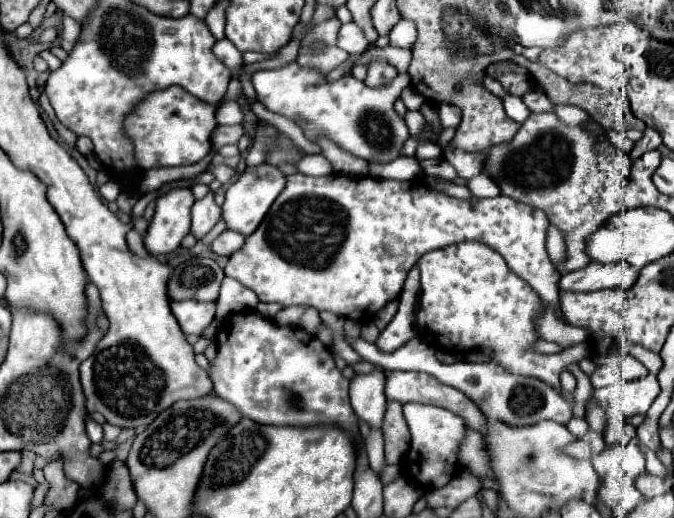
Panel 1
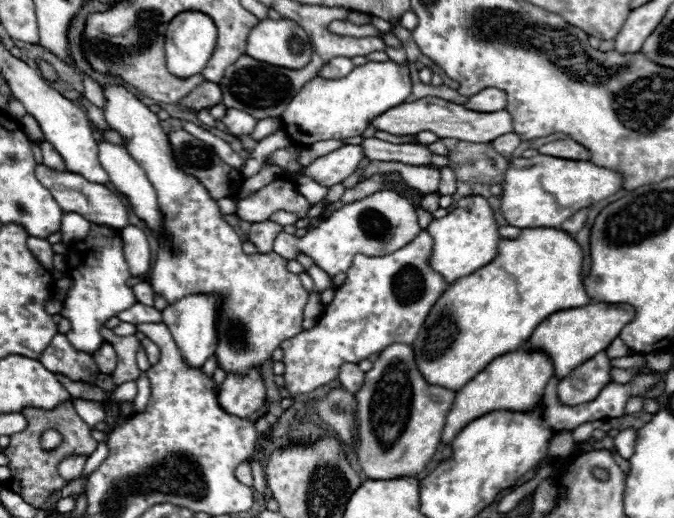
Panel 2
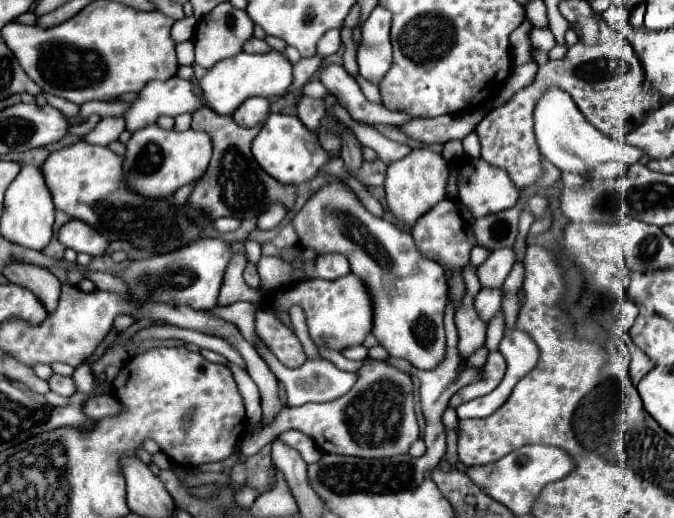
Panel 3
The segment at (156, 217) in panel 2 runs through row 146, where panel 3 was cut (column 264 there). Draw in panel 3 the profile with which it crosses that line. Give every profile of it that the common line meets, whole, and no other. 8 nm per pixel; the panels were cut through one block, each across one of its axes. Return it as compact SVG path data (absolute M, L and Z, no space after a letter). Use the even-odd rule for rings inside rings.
M248 98L236 112L234 122L242 128L262 126L270 116L270 102L266 98Z

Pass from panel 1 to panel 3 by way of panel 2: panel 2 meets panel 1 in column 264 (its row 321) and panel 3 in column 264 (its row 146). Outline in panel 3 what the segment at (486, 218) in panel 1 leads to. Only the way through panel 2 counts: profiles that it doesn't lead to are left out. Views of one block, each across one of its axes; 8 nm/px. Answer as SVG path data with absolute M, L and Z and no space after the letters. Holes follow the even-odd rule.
M286 114L268 116L260 134L252 142L252 154L256 162L264 168L264 172L268 172L272 178L276 178L282 184L310 182L316 174L320 174L320 168L330 160L328 152L322 150L316 134L310 132L300 122L298 116L286 116Z

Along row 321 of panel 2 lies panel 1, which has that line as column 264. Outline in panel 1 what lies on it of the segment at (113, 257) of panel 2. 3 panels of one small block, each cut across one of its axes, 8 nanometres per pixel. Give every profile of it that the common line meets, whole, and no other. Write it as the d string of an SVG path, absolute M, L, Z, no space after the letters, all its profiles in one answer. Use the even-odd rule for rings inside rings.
M290 62L274 70L258 70L252 74L252 84L256 88L258 102L270 112L280 114L296 122L310 142L318 138L328 138L344 152L366 162L392 162L402 156L402 146L410 132L402 116L394 110L394 100L410 84L408 76L398 74L388 84L370 88L352 74L340 80L328 82L326 74L316 68L304 68L298 62Z

